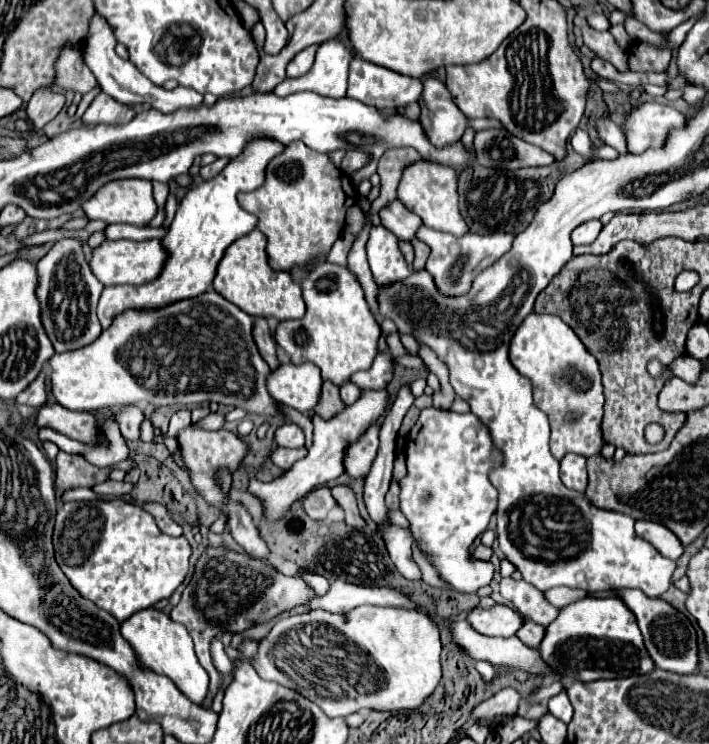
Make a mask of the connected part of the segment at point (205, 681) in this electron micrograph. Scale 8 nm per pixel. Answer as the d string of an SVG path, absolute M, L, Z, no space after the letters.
M150 607L136 612L126 622L122 622L120 632L136 650L141 666L150 668L158 674L170 676L170 680L189 700L198 705L203 703L208 692L209 676L200 666L194 642L184 625L172 622L164 612Z

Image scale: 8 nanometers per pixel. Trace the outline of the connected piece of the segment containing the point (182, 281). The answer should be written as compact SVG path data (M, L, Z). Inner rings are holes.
M262 138L250 140L246 142L242 154L238 154L238 158L230 158L230 162L224 166L224 170L218 176L188 190L178 204L168 234L162 238L164 248L170 252L170 258L166 260L162 274L154 282L142 284L138 288L136 286L104 288L98 302L98 318L102 322L102 328L108 328L112 318L124 312L126 308L162 308L176 300L194 298L206 292L212 286L216 266L222 260L226 248L238 238L250 234L258 224L258 218L254 214L238 206L236 200L238 192L250 192L262 186L266 178L266 166L274 156L282 152L284 152L284 144L278 144L276 140L262 140Z

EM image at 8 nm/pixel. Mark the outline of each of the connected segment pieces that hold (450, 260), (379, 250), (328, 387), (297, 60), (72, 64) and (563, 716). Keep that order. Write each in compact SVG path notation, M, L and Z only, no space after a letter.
M422 226L418 230L418 240L426 242L432 252L430 252L430 258L426 262L426 270L434 276L434 282L436 286L448 294L448 296L460 296L460 294L466 294L470 290L470 284L472 284L472 278L482 272L484 268L492 266L498 258L502 258L510 248L512 248L512 242L514 242L514 234L508 234L508 232L490 232L490 234L466 234L466 236L452 236L452 234L444 234L444 232L438 232L438 230L432 230L432 228L426 228Z
M382 224L370 228L366 252L376 284L382 286L390 282L400 282L410 274L410 266L406 264L406 260L402 260L398 238Z
M324 382L322 394L320 394L320 402L318 402L318 406L314 408L314 412L326 420L326 418L334 418L334 416L336 416L338 412L342 412L344 408L346 408L346 404L342 404L338 386L334 386L334 384L330 384L330 382Z
M316 44L314 46L308 46L308 48L304 48L302 52L298 52L292 60L290 60L290 64L288 64L288 70L286 70L286 74L288 74L288 78L298 78L298 76L302 76L302 74L306 74L310 68L312 68L312 64L314 64L314 54L316 54Z
M64 44L54 66L56 66L54 86L62 90L86 94L96 86L96 78L90 72L90 68L86 68L84 52L80 46L74 48L72 44Z
M562 690L560 694L556 694L554 698L548 700L548 710L552 716L560 718L562 722L570 722L572 720L572 714L574 714L574 708L570 704L570 698L566 696L566 690Z

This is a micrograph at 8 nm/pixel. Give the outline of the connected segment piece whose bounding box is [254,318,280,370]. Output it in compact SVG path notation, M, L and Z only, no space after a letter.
M254 318L254 340L256 340L256 346L262 354L262 358L268 362L268 366L272 370L278 368L280 362L278 362L278 356L276 356L276 344L274 344L274 338L270 334L266 318Z

